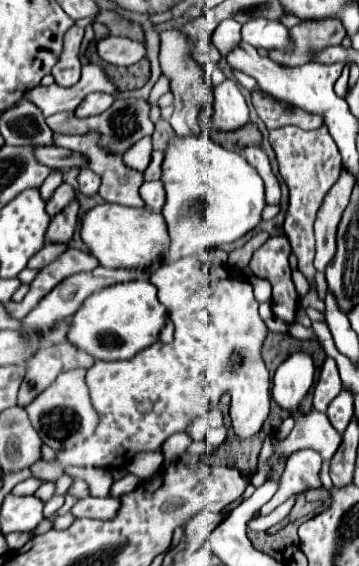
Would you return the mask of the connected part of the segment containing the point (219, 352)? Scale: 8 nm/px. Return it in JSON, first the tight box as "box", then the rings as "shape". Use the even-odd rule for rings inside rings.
{"box":[29,258,271,480],"shape":[[[181,258],[179,262],[169,262],[165,264],[163,268],[155,270],[155,274],[151,274],[151,284],[157,286],[159,290],[159,302],[163,304],[169,314],[169,319],[174,325],[174,340],[173,344],[163,344],[163,342],[155,342],[153,346],[141,350],[139,354],[135,354],[131,360],[117,360],[117,362],[105,362],[105,360],[97,360],[89,370],[87,370],[87,386],[91,390],[91,402],[93,402],[93,408],[97,410],[99,414],[99,426],[95,430],[95,434],[87,440],[83,440],[77,448],[71,448],[71,450],[59,450],[55,452],[55,458],[53,460],[45,460],[45,458],[39,458],[39,462],[35,462],[35,466],[29,466],[31,474],[37,476],[37,478],[43,478],[43,480],[57,480],[61,474],[63,474],[63,468],[65,466],[99,466],[99,468],[123,468],[127,466],[135,454],[139,452],[149,452],[149,450],[161,450],[163,442],[175,434],[175,432],[185,432],[187,426],[197,420],[199,416],[203,416],[209,408],[209,402],[219,402],[219,398],[223,394],[229,394],[231,397],[229,414],[233,430],[240,439],[249,438],[253,436],[255,432],[259,432],[261,424],[265,422],[267,414],[269,414],[269,404],[271,404],[271,398],[269,398],[269,370],[263,362],[263,356],[261,356],[261,346],[269,334],[269,328],[267,324],[263,322],[263,318],[259,316],[257,312],[257,300],[253,296],[253,288],[247,280],[245,274],[237,272],[237,270],[231,270],[231,268],[225,268],[225,266],[209,266],[205,262],[201,262],[199,258]]]}

